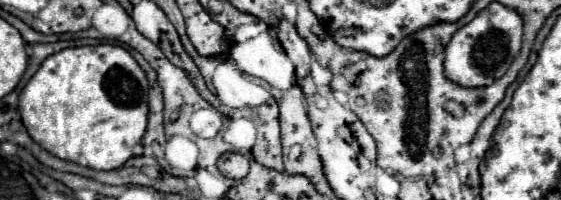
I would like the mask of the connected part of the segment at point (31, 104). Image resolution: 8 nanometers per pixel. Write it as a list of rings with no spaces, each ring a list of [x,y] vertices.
[[[94,45],[62,49],[46,57],[34,77],[26,83],[18,99],[18,111],[28,135],[48,153],[90,167],[118,169],[132,157],[132,147],[140,143],[148,123],[148,79],[134,57],[120,45]]]

